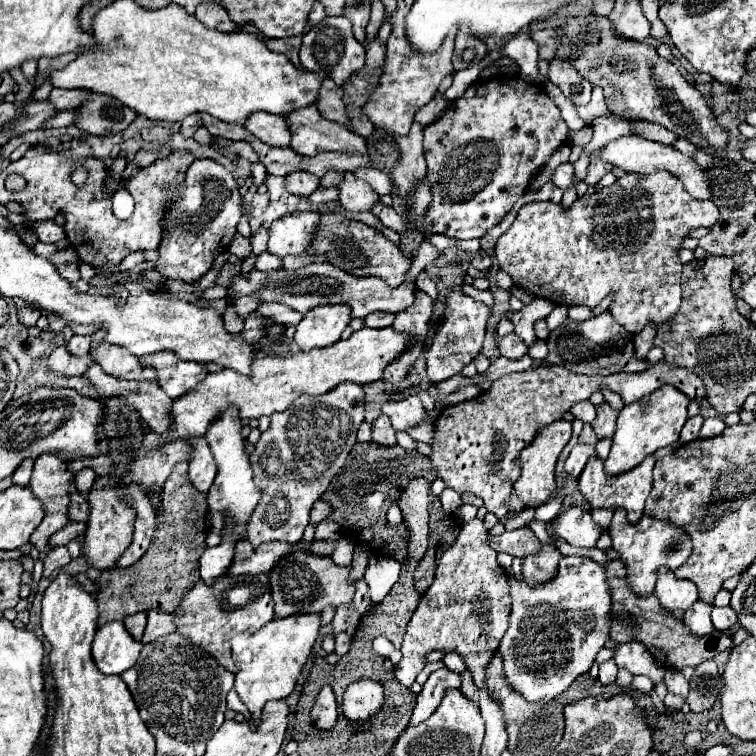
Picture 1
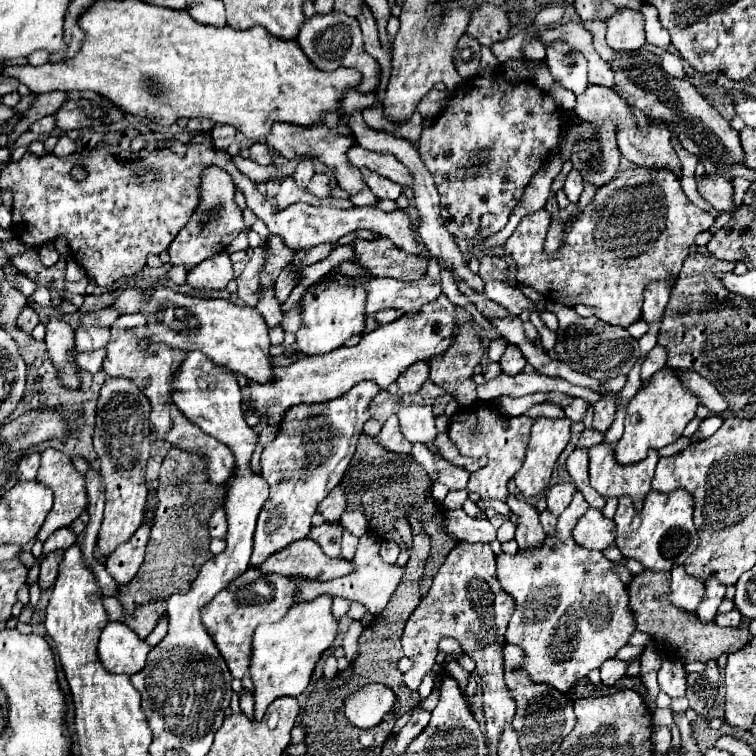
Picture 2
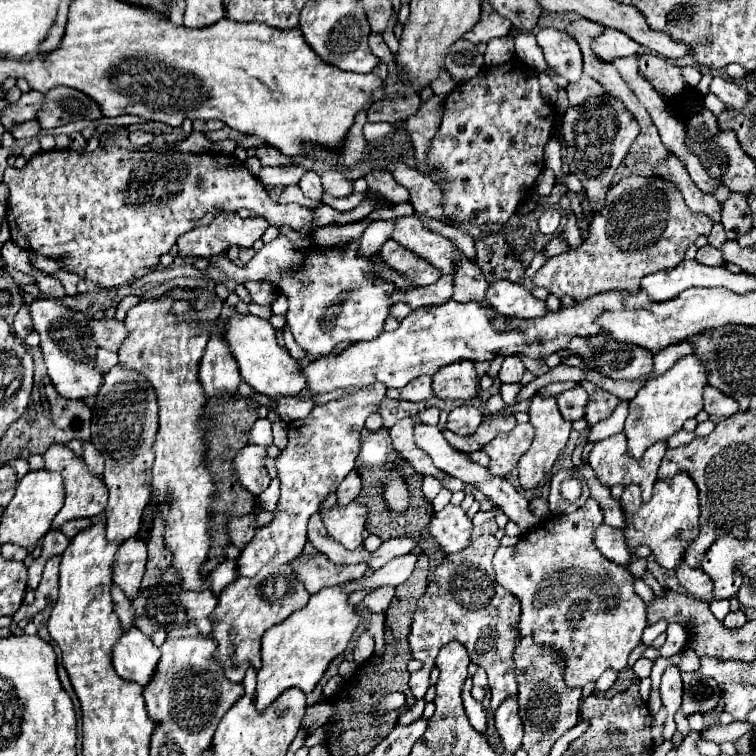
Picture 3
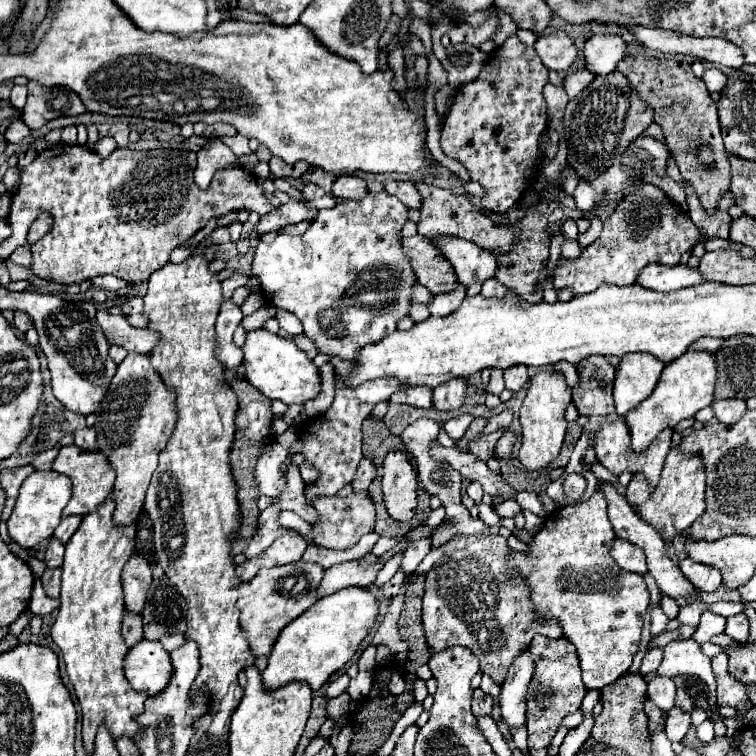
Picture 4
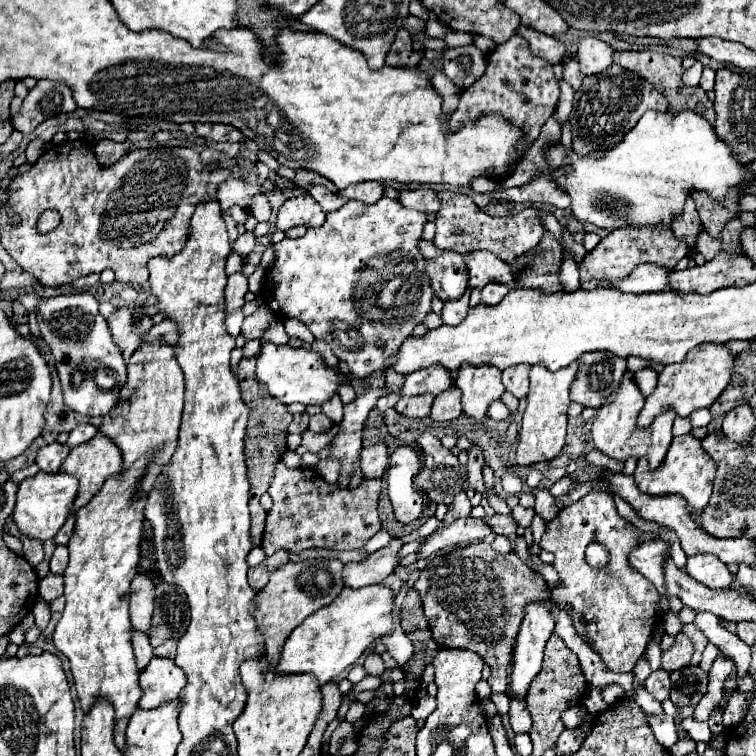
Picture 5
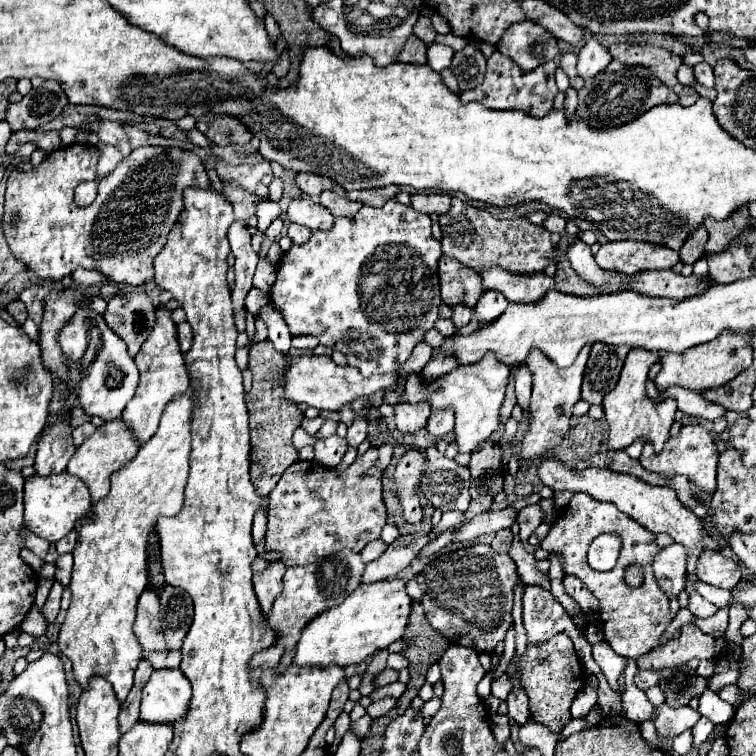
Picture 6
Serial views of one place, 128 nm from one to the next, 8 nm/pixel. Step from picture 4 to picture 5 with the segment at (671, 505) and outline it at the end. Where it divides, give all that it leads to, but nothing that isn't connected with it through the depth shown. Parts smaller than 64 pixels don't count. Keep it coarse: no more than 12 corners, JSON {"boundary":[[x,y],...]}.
{"boundary":[[692,434],[672,440],[660,468],[640,458],[636,484],[708,504],[716,464]]}

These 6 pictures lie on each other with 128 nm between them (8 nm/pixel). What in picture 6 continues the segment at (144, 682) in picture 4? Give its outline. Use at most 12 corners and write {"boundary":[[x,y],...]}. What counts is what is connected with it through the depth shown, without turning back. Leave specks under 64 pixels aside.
{"boundary":[[154,670],[142,690],[140,720],[184,720],[192,700],[178,670]]}

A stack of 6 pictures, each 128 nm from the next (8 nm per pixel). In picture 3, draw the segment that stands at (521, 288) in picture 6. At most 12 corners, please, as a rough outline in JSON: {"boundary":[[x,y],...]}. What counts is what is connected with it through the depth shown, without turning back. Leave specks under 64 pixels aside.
{"boundary":[[416,216],[392,220],[392,240],[444,274],[466,254]]}

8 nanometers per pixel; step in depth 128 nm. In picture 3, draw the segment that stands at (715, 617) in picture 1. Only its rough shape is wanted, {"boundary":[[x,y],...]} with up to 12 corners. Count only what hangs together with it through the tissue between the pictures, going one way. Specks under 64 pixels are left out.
{"boundary":[[742,610],[730,612],[724,626],[730,630],[744,626],[746,614]]}

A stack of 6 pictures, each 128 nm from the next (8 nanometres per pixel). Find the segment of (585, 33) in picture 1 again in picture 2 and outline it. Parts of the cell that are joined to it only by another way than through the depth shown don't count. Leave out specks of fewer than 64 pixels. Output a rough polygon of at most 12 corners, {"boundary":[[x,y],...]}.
{"boundary":[[648,50],[616,52],[616,92],[682,130],[706,176],[744,164],[738,132]]}

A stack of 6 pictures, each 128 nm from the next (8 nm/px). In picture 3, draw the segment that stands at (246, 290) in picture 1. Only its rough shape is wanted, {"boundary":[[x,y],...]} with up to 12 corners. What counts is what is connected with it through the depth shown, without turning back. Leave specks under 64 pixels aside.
{"boundary":[[442,276],[428,288],[394,290],[394,302],[412,310],[446,304],[454,294],[454,278]]}

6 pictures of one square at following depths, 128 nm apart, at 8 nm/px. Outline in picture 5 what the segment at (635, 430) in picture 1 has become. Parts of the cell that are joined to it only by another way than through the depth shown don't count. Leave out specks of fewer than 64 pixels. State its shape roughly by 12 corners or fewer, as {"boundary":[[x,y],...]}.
{"boundary":[[700,344],[664,366],[638,426],[666,408],[708,408],[728,386],[736,354]]}

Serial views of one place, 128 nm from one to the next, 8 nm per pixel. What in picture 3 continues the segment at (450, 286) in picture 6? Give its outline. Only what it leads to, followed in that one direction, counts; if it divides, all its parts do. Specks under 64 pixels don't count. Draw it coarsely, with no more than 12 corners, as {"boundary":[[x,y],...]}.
{"boundary":[[394,240],[380,248],[390,268],[418,286],[438,282],[442,272]]}

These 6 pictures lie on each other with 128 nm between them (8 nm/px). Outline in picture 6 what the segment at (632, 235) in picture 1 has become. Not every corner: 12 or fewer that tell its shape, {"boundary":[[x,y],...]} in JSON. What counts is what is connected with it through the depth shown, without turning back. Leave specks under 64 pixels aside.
{"boundary":[[606,242],[602,270],[670,270],[678,252],[648,242]]}

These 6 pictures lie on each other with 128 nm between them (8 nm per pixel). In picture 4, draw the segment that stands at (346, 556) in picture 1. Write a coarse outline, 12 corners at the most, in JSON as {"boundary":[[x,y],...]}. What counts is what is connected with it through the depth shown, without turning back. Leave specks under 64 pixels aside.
{"boundary":[[368,490],[312,500],[318,520],[304,536],[346,550],[374,530]]}

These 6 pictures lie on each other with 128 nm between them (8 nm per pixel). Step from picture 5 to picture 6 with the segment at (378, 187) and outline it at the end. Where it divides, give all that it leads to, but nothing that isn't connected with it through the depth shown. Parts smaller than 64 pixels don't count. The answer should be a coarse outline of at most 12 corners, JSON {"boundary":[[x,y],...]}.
{"boundary":[[398,186],[348,192],[366,206],[384,206],[400,192]]}

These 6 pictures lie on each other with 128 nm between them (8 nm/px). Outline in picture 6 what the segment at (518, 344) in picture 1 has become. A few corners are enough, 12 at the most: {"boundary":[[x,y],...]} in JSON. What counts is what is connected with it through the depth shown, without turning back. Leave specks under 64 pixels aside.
{"boundary":[[522,364],[516,370],[516,396],[522,410],[530,406],[532,376]]}

